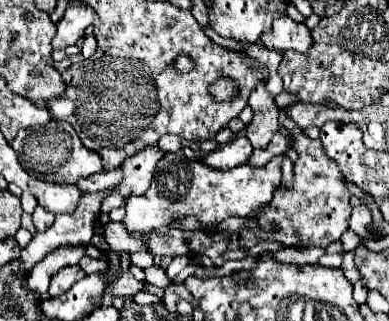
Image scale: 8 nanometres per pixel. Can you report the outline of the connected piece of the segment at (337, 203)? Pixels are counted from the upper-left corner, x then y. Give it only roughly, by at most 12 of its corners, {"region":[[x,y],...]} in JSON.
{"region":[[282,120],[296,140],[294,186],[258,214],[240,244],[338,242],[350,184],[322,142]]}

